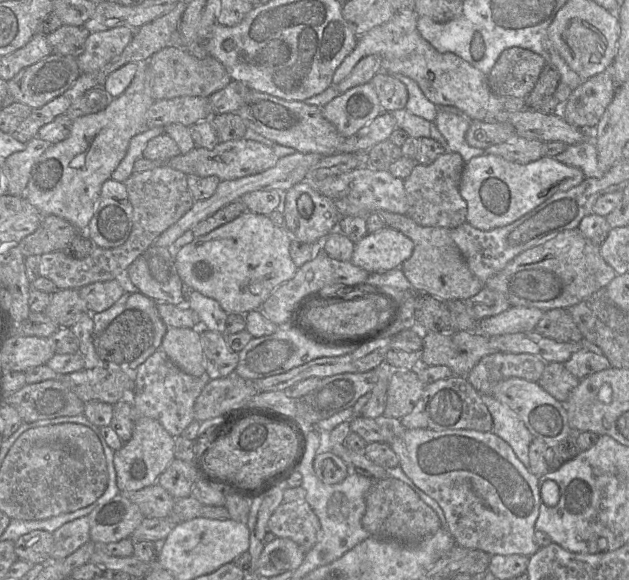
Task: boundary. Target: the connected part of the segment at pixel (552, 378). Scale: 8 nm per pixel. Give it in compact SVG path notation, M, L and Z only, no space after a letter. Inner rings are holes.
M546 363L537 383L555 399L564 403L579 381L563 363Z

